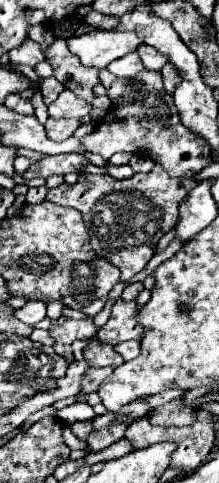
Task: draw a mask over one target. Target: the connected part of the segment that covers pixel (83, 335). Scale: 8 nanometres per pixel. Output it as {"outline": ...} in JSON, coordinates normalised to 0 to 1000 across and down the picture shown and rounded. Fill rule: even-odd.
{"outline":[[[301,660],[283,673],[247,669],[228,677],[228,694],[256,702],[247,727],[265,735],[292,735],[311,747],[338,747],[329,739],[329,706],[338,702],[411,702],[438,694],[429,660]]]}

